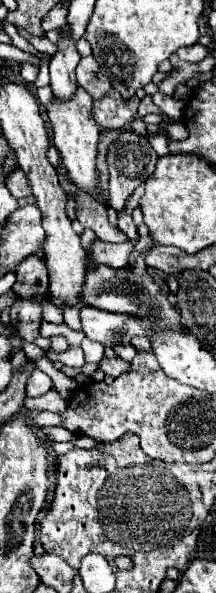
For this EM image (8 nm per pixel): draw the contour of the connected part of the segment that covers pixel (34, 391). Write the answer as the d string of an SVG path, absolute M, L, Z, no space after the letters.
M34 368L34 372L28 378L28 384L26 384L26 396L38 398L38 396L44 396L50 388L52 388L52 380L42 370Z

